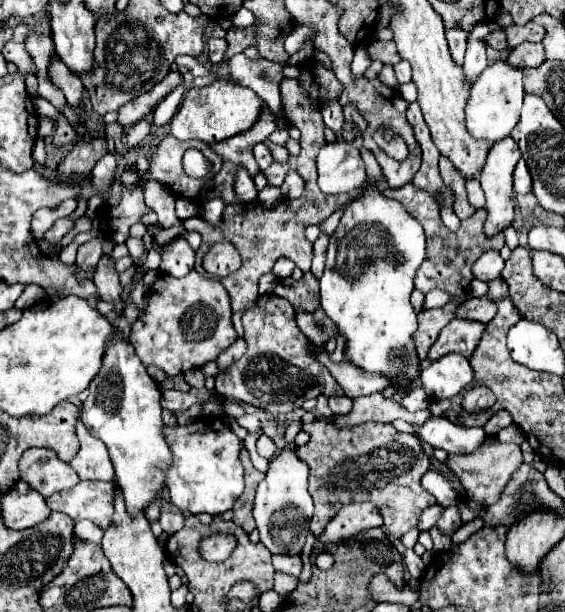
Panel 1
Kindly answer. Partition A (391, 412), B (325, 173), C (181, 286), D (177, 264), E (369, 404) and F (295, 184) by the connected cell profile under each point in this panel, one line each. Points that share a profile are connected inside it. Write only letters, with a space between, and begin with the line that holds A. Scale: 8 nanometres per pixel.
A E
B
C
D
F

